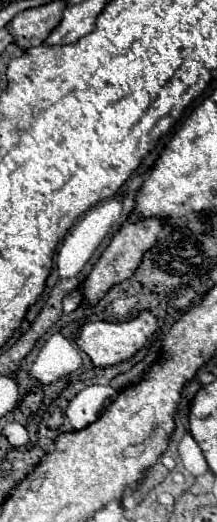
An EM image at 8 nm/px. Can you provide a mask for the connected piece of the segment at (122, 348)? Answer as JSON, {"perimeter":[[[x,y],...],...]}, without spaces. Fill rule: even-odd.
{"perimeter":[[[139,311],[135,317],[123,321],[87,321],[77,329],[75,343],[89,355],[93,367],[105,369],[109,365],[117,365],[133,357],[145,345],[147,337],[155,333],[155,329],[157,329],[157,319],[149,311]]]}

